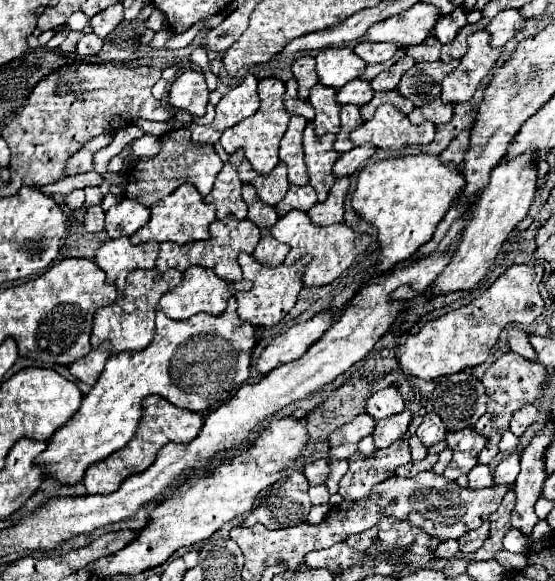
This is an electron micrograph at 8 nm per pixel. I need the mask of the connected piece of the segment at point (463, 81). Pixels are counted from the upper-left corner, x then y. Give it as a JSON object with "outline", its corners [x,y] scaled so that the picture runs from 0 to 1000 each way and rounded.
{"outline":[[[874,52],[845,62],[845,90],[831,100],[823,120],[795,141],[795,172],[802,179],[841,176],[856,162],[863,141],[881,127],[903,93],[903,83],[881,79],[881,65]]]}

